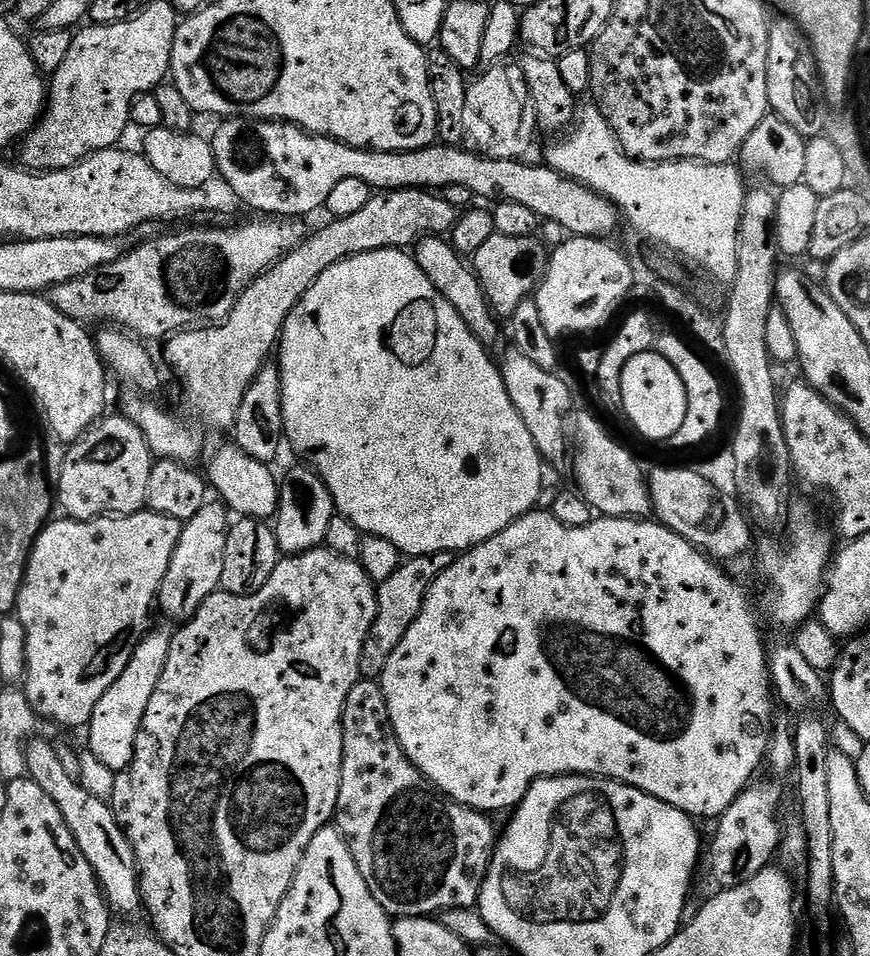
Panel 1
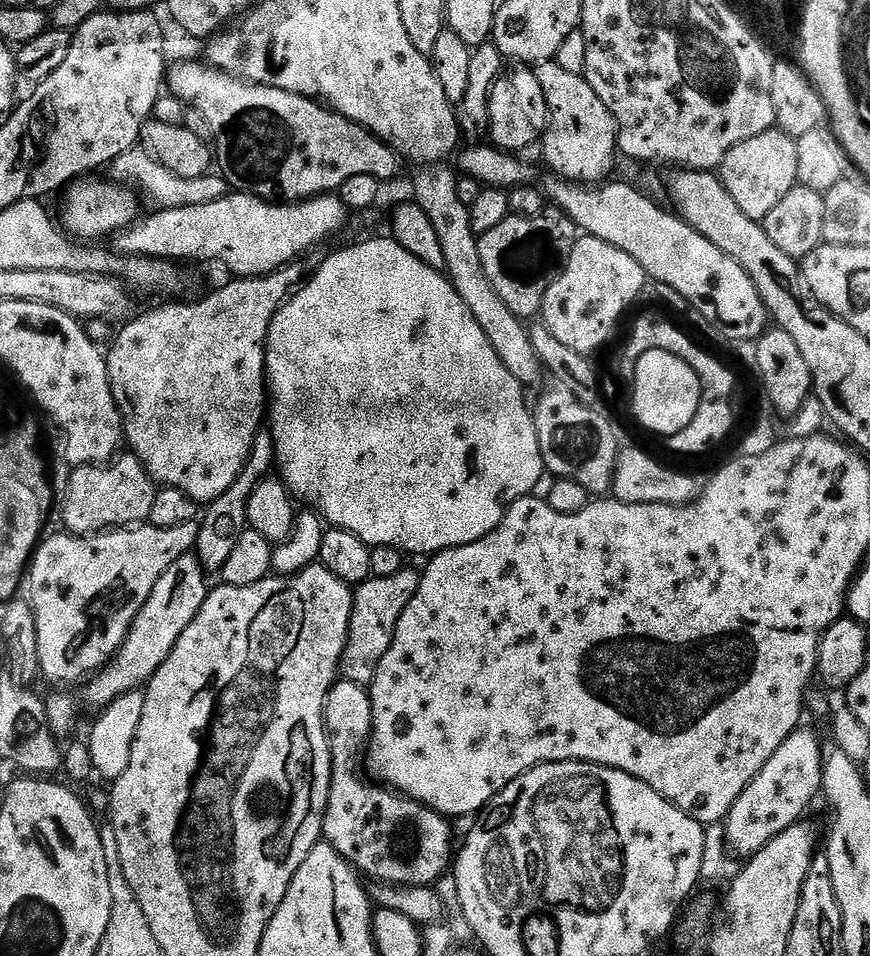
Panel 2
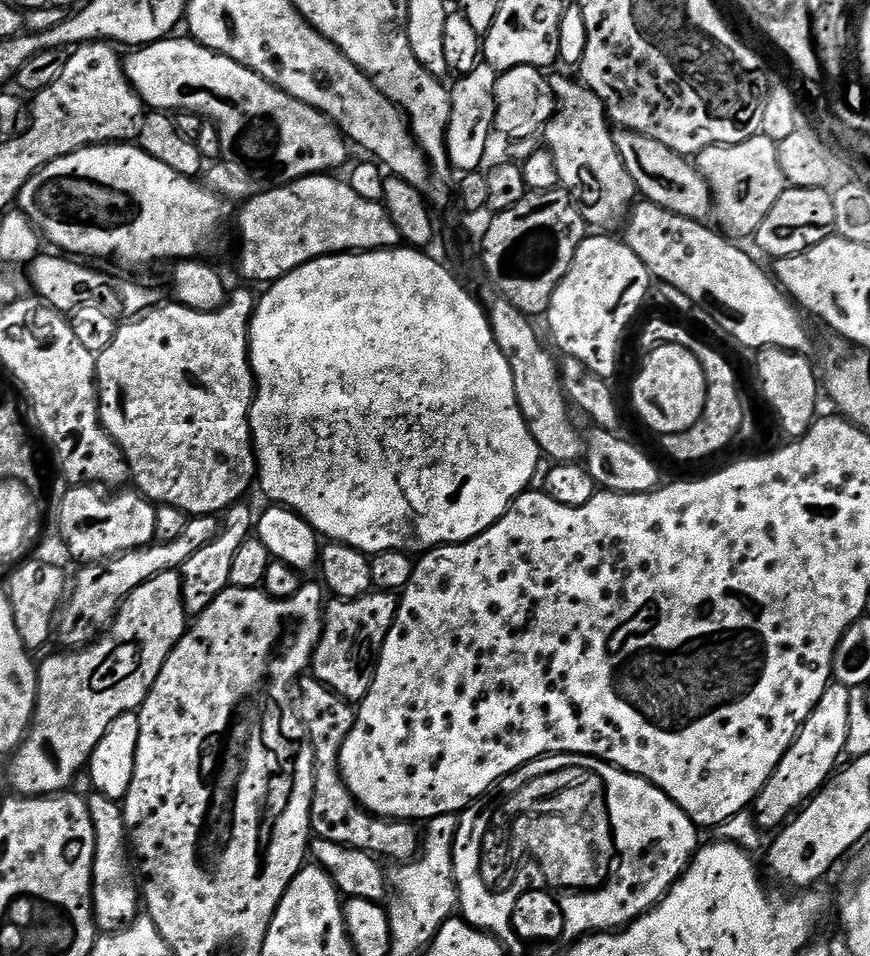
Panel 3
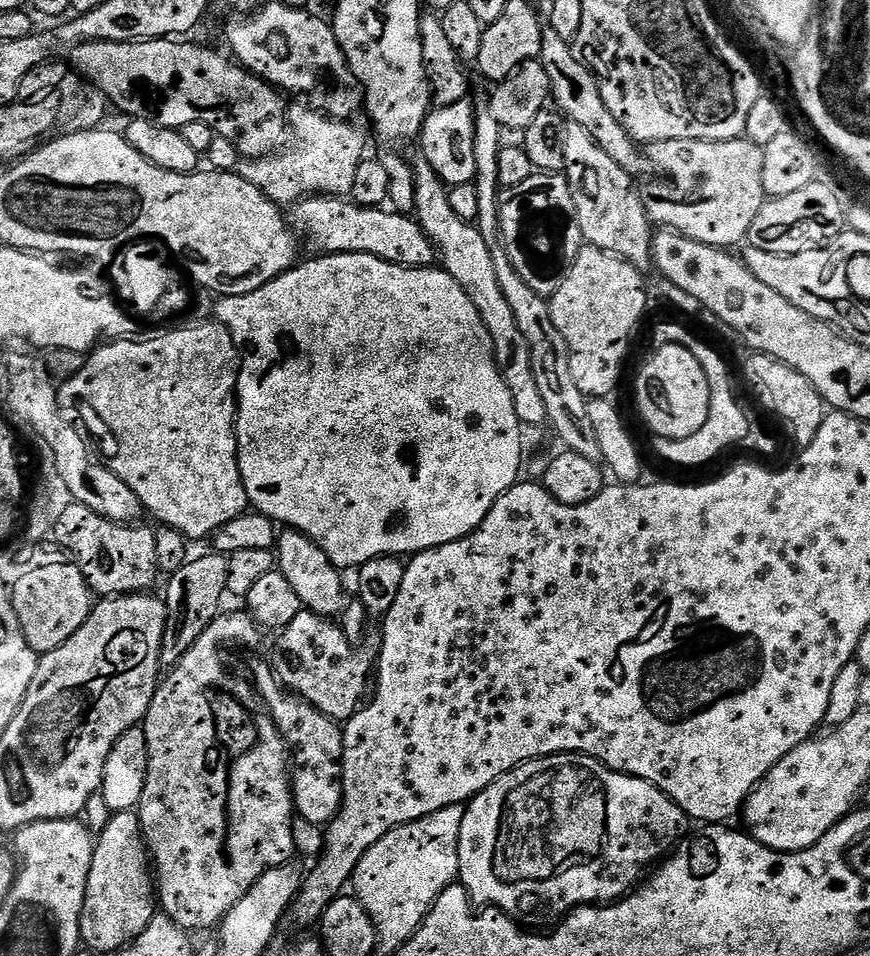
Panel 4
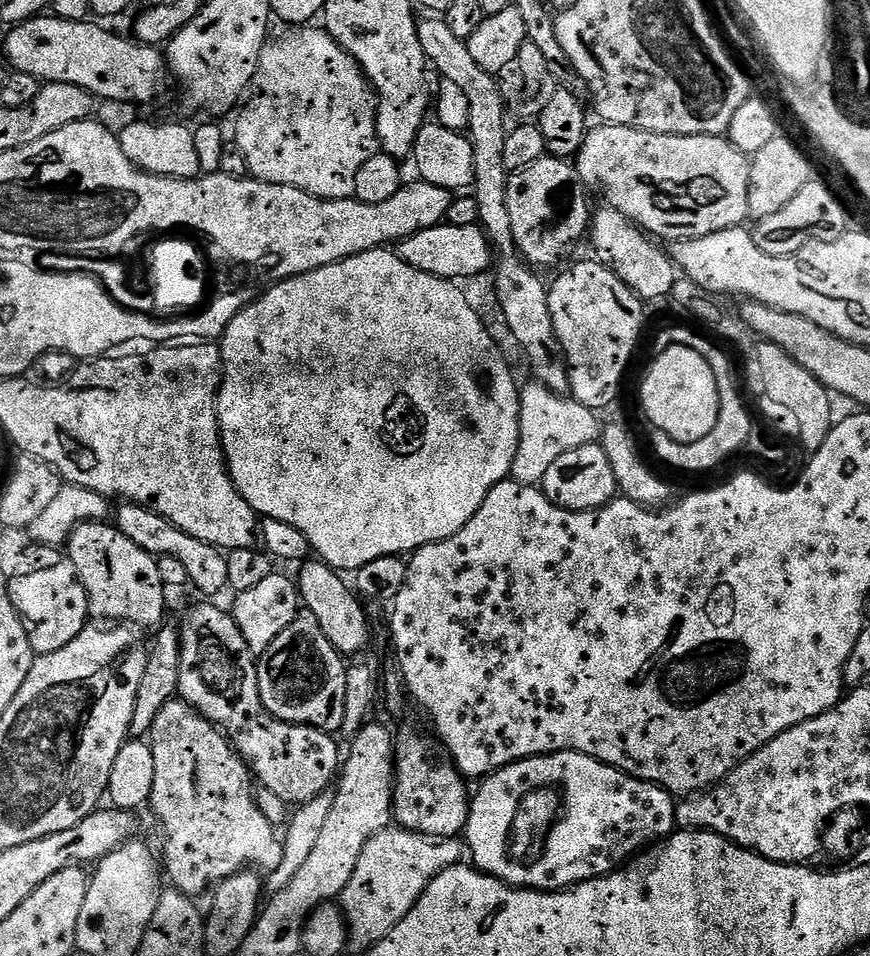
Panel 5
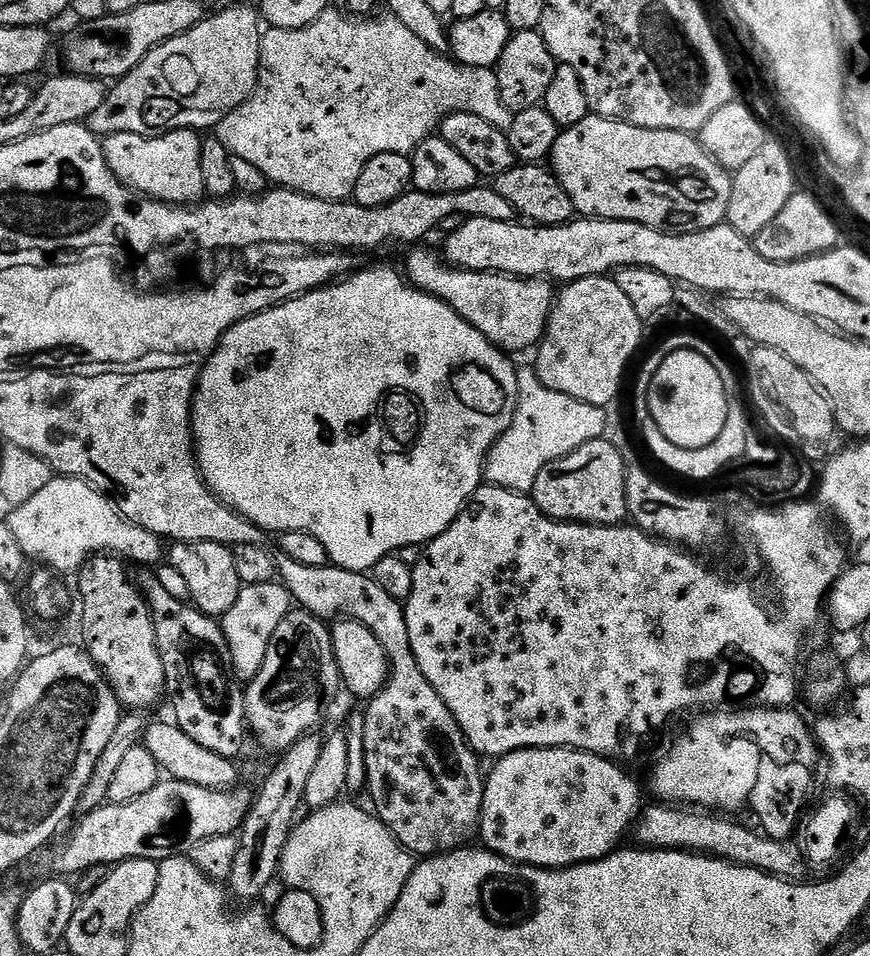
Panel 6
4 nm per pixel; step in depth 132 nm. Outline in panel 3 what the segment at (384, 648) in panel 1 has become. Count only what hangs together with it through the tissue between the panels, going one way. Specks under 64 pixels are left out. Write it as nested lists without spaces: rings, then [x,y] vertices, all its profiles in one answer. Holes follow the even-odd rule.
[[[373,590],[357,600],[327,601],[324,609],[324,632],[316,643],[310,672],[330,690],[334,690],[349,702],[359,702],[370,694],[380,651],[390,626],[396,621],[399,599],[391,592]]]

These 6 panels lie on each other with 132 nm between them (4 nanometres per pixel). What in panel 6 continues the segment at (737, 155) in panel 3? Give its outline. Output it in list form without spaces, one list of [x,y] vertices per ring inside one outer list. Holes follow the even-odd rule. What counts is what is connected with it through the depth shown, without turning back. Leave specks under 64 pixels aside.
[[[590,114],[582,122],[578,122],[572,128],[561,131],[556,144],[552,148],[550,157],[550,170],[558,178],[562,190],[570,194],[570,202],[573,209],[581,217],[595,218],[597,220],[621,220],[622,222],[638,222],[642,226],[650,226],[659,232],[679,234],[681,232],[701,232],[707,228],[713,228],[725,223],[728,207],[730,206],[730,190],[732,189],[732,176],[728,169],[720,167],[715,158],[706,151],[695,135],[687,132],[675,132],[674,130],[650,130],[624,124],[620,120],[607,120],[601,116]]]

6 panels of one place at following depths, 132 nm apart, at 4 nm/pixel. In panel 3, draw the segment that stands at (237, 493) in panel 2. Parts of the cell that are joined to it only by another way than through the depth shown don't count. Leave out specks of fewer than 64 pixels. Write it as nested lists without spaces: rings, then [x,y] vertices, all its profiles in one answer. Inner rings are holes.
[[[248,502],[233,504],[222,516],[220,533],[215,536],[198,554],[190,554],[186,558],[183,568],[179,569],[180,576],[184,579],[184,611],[189,617],[195,618],[230,587],[230,569],[234,563],[234,554],[238,554],[238,546],[250,538],[254,528],[254,512]]]

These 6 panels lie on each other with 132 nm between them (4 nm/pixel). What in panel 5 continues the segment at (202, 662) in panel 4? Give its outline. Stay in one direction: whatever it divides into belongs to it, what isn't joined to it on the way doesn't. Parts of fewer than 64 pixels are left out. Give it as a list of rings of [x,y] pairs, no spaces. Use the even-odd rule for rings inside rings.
[[[173,698],[166,706],[162,706],[158,718],[154,718],[150,743],[154,754],[154,790],[150,809],[160,819],[160,828],[164,831],[162,868],[167,879],[168,876],[172,879],[171,887],[175,891],[195,897],[207,893],[221,880],[235,872],[243,872],[249,866],[275,866],[281,862],[283,839],[256,805],[252,769],[215,724],[183,700]]]

